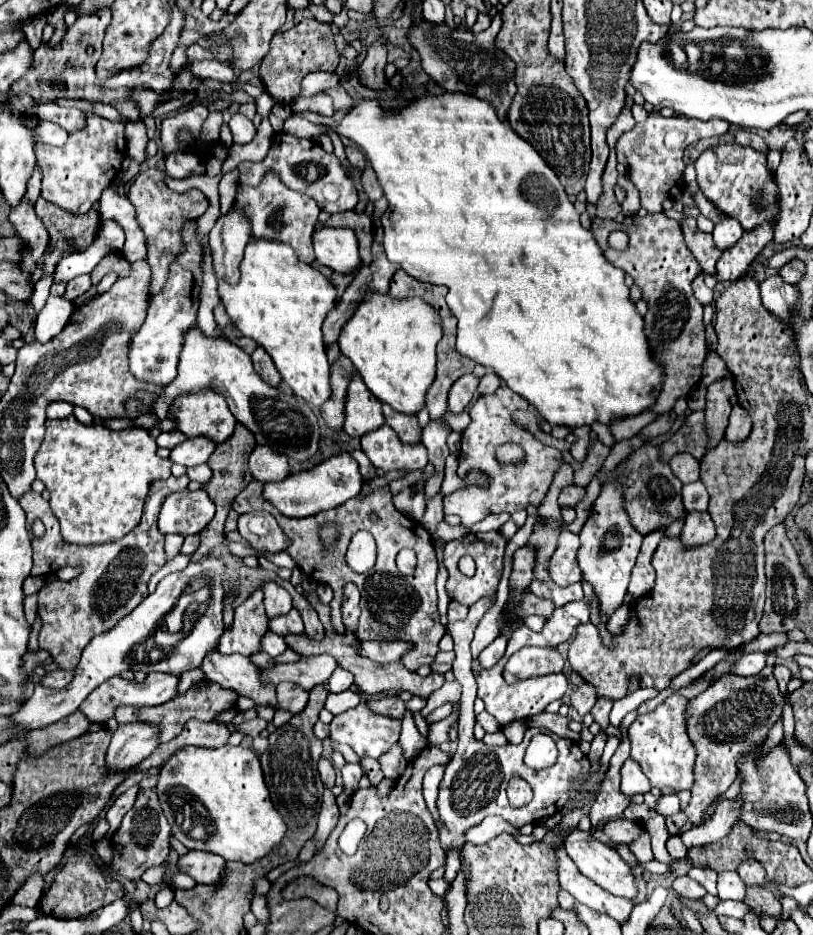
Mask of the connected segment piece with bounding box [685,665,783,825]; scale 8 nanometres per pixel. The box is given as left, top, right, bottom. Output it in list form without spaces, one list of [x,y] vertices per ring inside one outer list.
[[[769,665],[755,677],[721,675],[707,691],[691,699],[687,725],[689,737],[697,749],[695,785],[691,789],[693,797],[685,809],[691,823],[699,825],[711,801],[729,789],[729,781],[735,781],[737,777],[737,761],[767,737],[773,723],[781,717],[781,709],[783,693],[777,689],[773,667]]]

